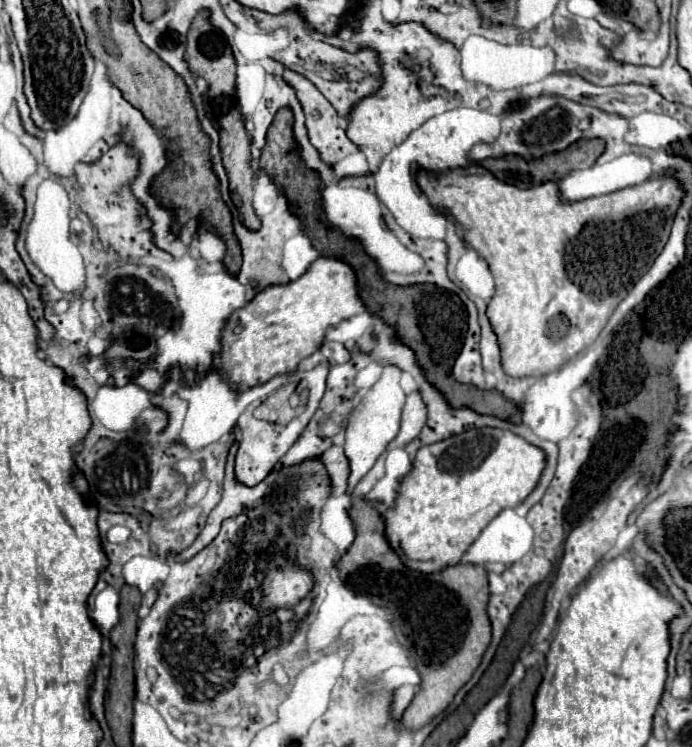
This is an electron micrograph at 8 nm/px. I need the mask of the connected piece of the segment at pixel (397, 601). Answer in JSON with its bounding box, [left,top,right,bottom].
[339,499,491,729]

